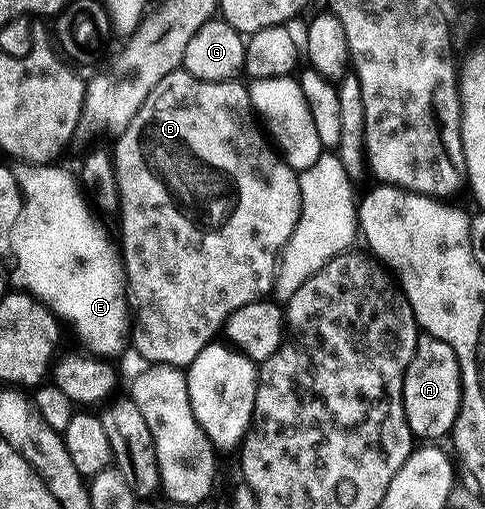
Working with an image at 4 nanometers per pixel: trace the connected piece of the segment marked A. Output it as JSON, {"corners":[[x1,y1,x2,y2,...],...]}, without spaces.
{"corners":[[426,334,419,335,413,358,403,375,403,405,412,437,419,439,420,436,423,442,439,442,446,432,448,435,455,427,462,393,459,363,449,342,441,342,441,338]]}

